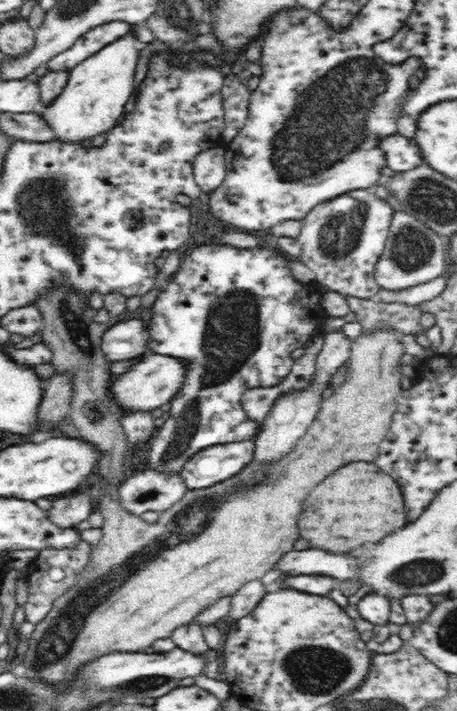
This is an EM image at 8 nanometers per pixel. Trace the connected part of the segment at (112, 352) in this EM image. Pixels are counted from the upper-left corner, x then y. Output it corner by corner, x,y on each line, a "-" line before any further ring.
130,319
112,326
102,336
101,350
109,362
133,359
146,348
146,323
140,319

